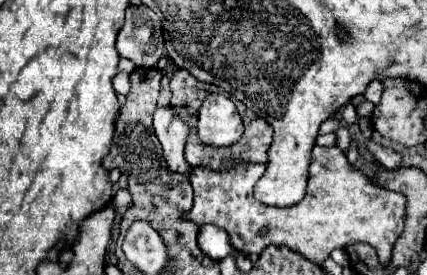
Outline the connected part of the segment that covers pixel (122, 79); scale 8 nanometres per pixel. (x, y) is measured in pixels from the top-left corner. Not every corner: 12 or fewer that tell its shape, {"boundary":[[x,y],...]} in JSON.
{"boundary":[[119,72],[113,80],[117,94],[125,96],[131,90],[129,74]]}

